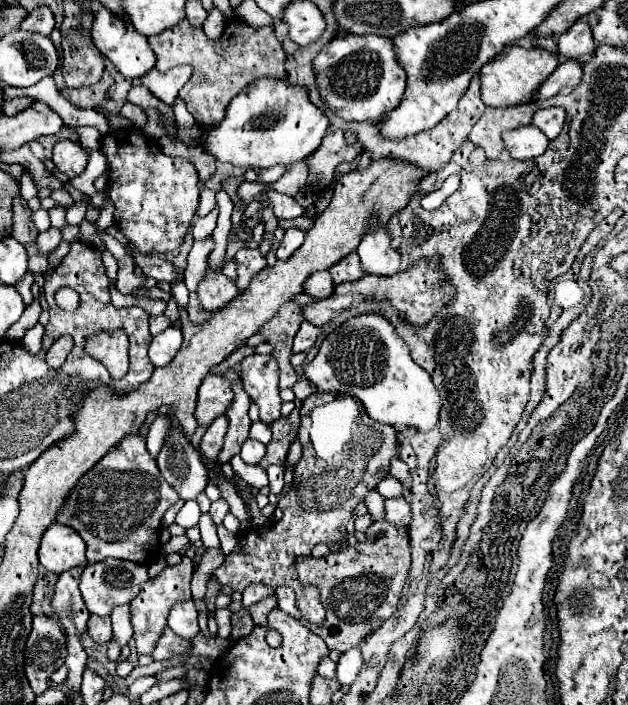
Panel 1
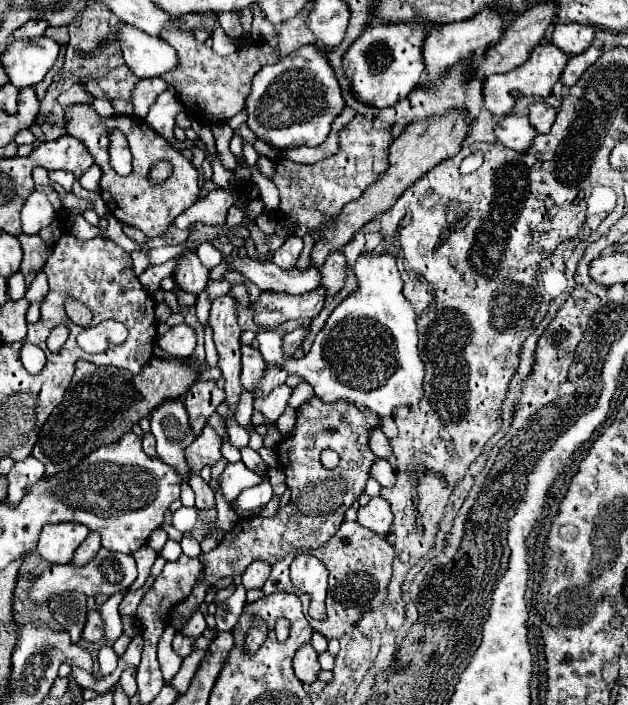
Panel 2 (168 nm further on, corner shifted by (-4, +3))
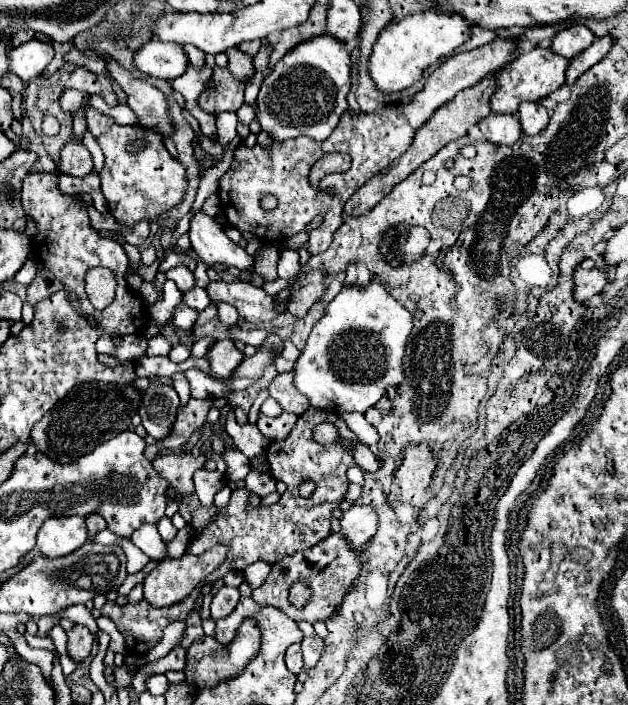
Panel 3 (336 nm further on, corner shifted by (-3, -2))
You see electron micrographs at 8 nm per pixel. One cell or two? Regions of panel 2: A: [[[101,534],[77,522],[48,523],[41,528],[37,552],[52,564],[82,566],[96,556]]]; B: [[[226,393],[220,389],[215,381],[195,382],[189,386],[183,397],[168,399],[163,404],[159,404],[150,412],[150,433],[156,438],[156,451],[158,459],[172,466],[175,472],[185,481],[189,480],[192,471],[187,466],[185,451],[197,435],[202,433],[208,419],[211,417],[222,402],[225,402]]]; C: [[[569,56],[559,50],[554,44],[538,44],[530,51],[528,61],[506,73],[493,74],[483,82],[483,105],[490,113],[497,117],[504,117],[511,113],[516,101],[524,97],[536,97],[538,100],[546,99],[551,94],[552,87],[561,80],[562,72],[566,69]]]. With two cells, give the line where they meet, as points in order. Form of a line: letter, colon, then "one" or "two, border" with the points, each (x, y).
A: two, border (89, 531), (83, 542), (74, 551), (71, 562)
B: two, border (184, 396), (184, 406), (190, 427), (197, 434)
C: one

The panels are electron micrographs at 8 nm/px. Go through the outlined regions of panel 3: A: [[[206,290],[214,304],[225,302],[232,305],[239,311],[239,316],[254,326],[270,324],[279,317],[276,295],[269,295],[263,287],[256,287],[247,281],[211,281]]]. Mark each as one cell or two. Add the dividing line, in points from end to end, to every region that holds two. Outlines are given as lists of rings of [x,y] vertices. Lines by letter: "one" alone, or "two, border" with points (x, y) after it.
A: one

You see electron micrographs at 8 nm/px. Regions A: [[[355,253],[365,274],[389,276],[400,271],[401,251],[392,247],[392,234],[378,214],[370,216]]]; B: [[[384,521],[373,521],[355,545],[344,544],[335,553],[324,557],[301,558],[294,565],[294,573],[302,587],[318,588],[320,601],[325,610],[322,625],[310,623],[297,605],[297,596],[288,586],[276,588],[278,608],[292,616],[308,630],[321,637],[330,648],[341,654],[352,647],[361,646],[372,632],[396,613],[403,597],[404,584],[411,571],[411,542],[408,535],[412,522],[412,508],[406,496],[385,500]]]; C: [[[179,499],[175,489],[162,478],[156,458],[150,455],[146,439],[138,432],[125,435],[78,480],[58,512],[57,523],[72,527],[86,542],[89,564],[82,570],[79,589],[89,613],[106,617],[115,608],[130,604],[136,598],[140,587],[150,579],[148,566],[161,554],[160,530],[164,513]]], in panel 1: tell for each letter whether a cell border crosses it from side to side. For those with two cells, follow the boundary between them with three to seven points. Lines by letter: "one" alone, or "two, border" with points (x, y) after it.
A: one
B: two, border (384, 520), (398, 527), (401, 525), (408, 526)
C: two, border (89, 564), (108, 557), (115, 557), (132, 560), (147, 566)

